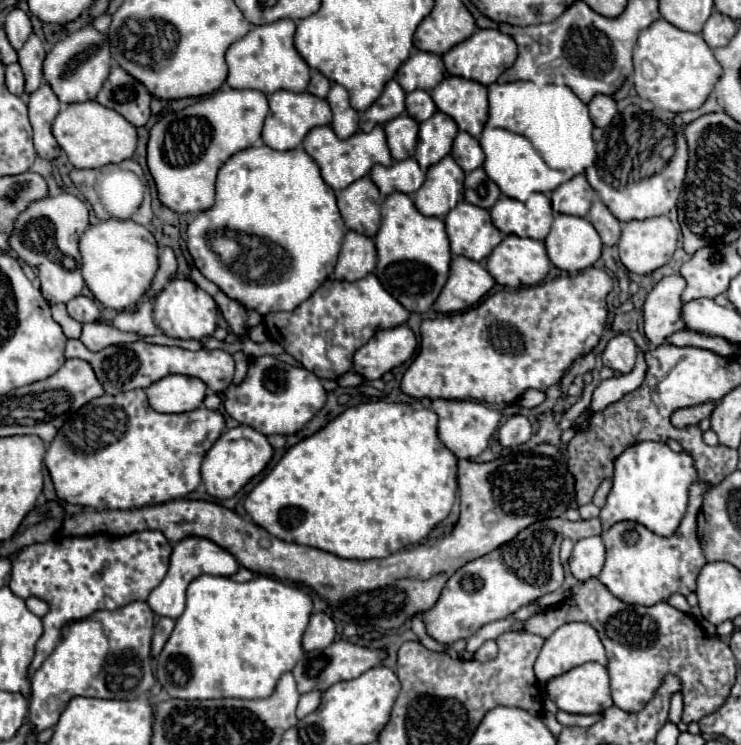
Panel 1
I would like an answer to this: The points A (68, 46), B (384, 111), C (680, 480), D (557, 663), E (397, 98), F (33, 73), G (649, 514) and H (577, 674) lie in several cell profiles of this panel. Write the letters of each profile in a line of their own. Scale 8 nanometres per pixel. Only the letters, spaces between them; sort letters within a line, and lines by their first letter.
A
B E
C G
D
F
H

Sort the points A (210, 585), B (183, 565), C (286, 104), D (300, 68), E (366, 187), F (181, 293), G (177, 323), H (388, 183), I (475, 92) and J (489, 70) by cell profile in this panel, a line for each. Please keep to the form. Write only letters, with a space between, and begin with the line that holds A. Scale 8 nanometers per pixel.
A
B
C
D
E
F G
H
I
J

